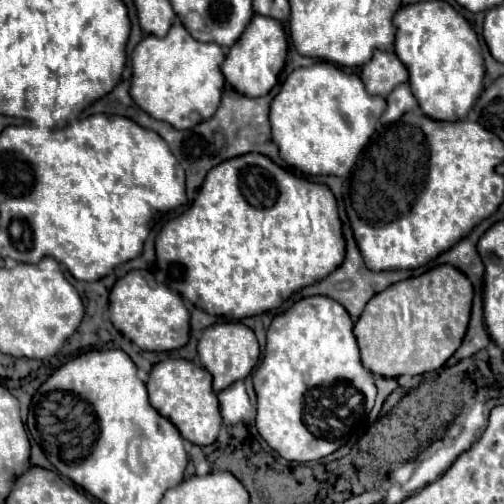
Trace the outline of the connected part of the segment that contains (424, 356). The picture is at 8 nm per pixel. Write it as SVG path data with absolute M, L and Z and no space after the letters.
M439 265L419 277L399 281L371 297L355 323L363 367L375 375L421 375L443 367L463 343L469 325L473 287L453 265Z

